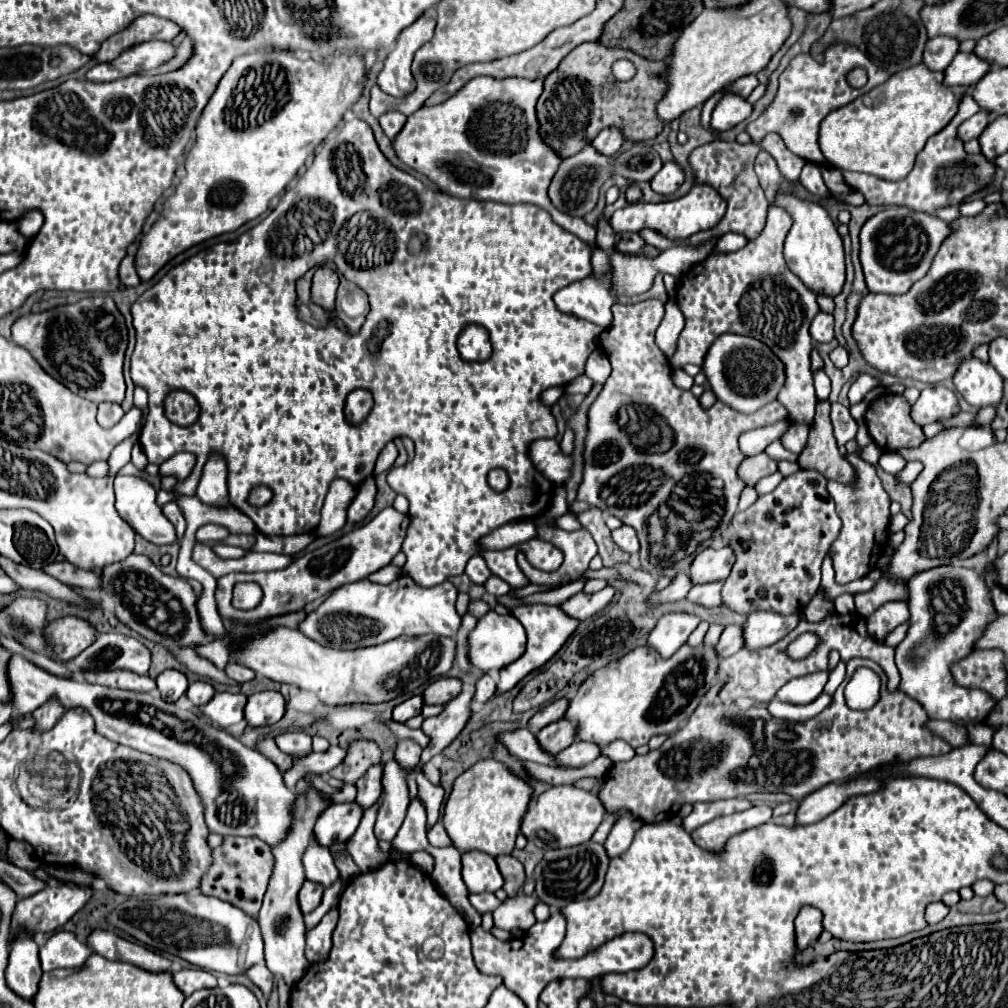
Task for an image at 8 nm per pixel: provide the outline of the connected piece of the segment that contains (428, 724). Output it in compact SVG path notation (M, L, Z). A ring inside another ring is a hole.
M464 689L456 699L452 699L446 705L444 713L424 721L422 731L428 735L430 743L428 743L428 747L424 749L421 755L420 765L416 767L415 774L420 773L423 765L434 755L442 753L442 749L448 747L460 735L460 731L466 727L466 723L472 717L472 711L470 711L472 697L474 697L474 691L472 689Z

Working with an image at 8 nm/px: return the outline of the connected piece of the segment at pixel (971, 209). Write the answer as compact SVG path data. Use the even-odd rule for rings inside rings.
M974 199L974 201L966 201L964 205L960 205L960 213L964 217L976 217L978 213L982 213L986 207L984 199Z

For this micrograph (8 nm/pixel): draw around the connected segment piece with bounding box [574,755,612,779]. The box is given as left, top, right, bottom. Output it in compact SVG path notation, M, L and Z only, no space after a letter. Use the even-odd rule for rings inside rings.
M600 755L596 761L592 761L592 765L584 765L580 769L574 769L574 775L576 779L582 779L582 777L604 777L612 767L612 761L604 755Z

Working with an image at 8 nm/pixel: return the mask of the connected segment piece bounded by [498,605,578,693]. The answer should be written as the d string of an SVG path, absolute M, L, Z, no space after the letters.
M520 605L514 607L512 611L516 615L516 619L524 625L526 633L528 633L528 643L524 654L500 671L500 683L498 683L498 693L504 693L508 689L512 689L518 681L522 681L530 671L542 667L564 643L566 639L574 633L574 629L578 627L576 619L570 619L568 615L564 615L560 611L560 607L550 607L550 605Z

